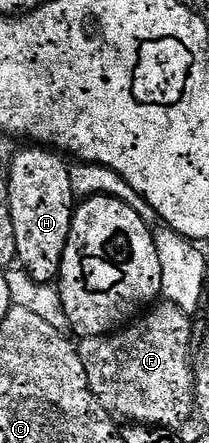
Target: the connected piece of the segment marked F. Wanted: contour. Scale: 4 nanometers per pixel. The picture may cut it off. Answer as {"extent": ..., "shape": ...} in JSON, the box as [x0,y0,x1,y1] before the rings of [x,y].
{"extent":[77,320,193,427],"shape":[[[136,320],[110,335],[85,337],[78,342],[77,348],[81,363],[85,363],[85,375],[91,394],[102,403],[108,413],[116,418],[124,417],[124,422],[127,423],[156,427],[176,427],[193,413],[193,361],[192,358],[187,358],[191,325],[187,322],[190,320],[179,320],[183,321]]]}

